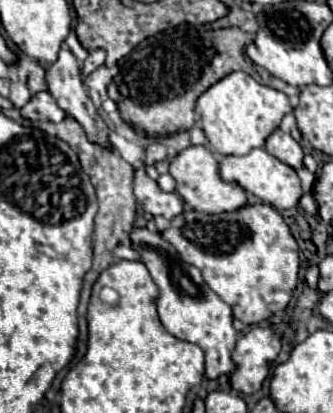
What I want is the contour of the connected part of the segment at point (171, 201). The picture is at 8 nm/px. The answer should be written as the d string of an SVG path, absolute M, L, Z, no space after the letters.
M142 161L134 163L134 167L136 167L136 187L134 187L134 191L136 191L138 203L142 203L142 207L152 215L162 215L166 219L174 219L176 215L180 215L182 207L184 207L180 195L160 191L156 181L152 181L144 173Z

